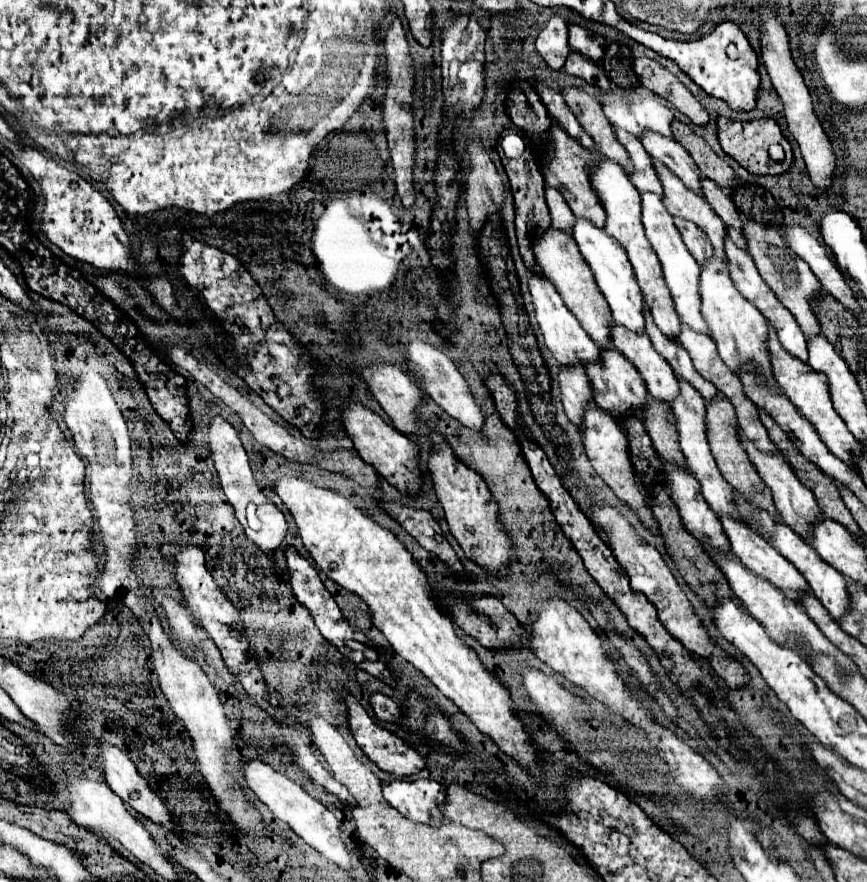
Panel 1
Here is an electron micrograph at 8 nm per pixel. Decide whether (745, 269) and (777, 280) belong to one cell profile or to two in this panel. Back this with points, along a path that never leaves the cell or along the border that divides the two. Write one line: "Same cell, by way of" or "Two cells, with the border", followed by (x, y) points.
Two cells, with the border (747, 250), (748, 254), (754, 259), (756, 268), (760, 271), (760, 276), (762, 276), (764, 282), (774, 291), (778, 300), (790, 310), (802, 329)

